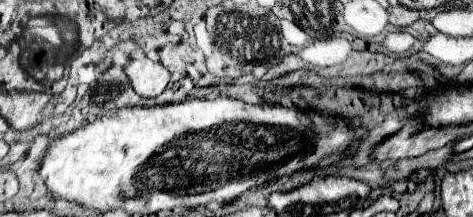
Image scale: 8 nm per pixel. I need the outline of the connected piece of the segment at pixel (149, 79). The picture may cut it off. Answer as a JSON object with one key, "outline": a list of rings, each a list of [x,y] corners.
{"outline":[[[148,57],[132,59],[124,71],[126,71],[134,91],[146,99],[158,97],[170,81],[170,71],[162,63],[152,61]]]}

